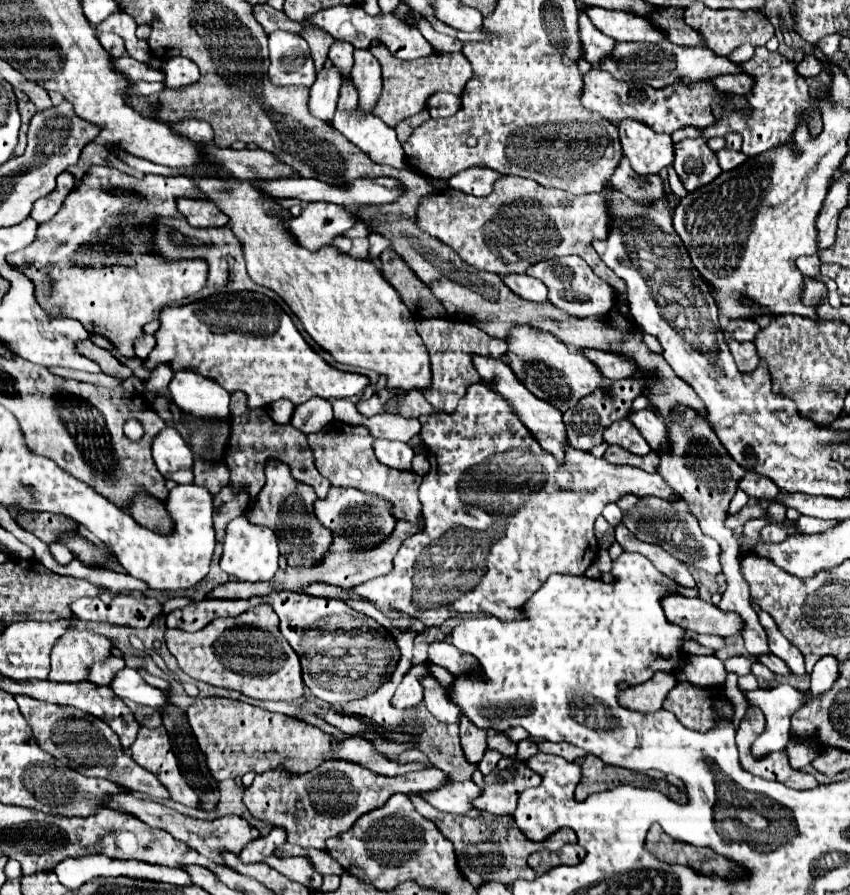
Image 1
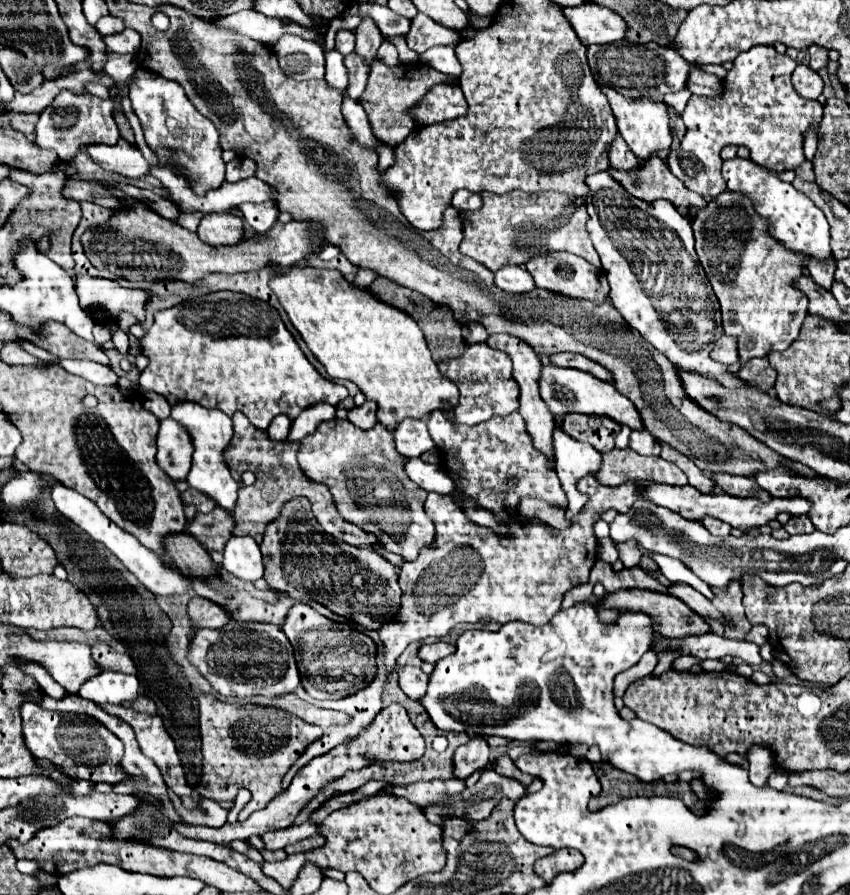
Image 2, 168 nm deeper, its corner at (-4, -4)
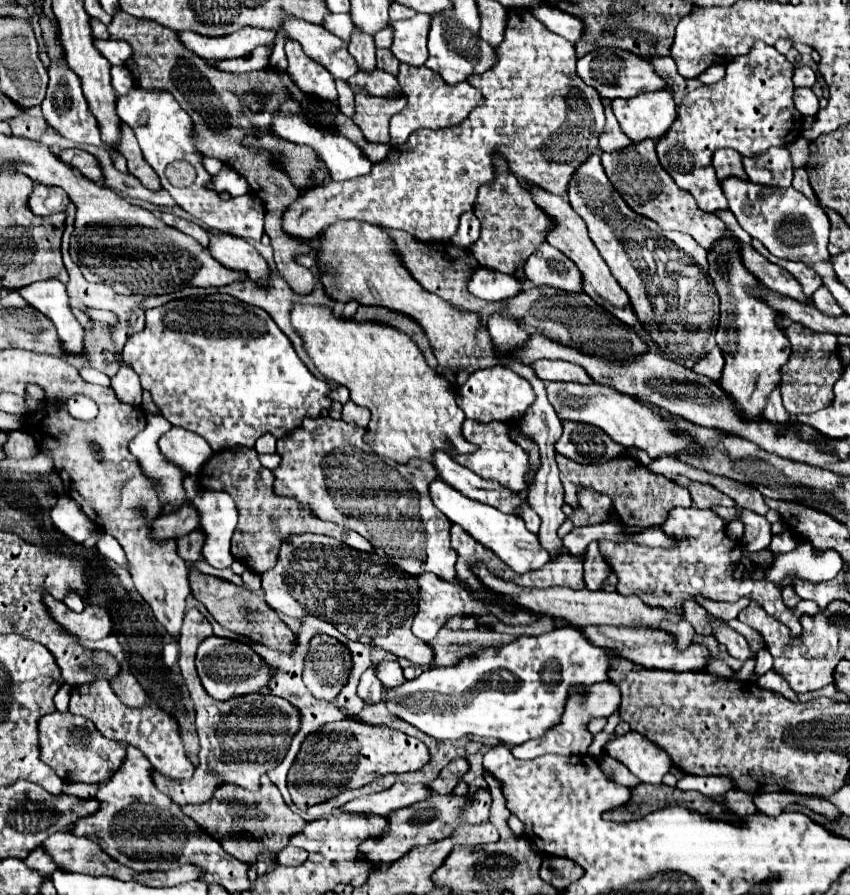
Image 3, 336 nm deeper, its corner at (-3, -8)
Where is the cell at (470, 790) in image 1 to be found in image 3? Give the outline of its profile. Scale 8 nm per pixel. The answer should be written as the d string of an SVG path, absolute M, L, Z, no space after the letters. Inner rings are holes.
M394 784L392 788L388 788L384 792L360 796L360 798L340 806L340 810L348 812L348 814L386 816L388 812L404 808L408 804L414 804L416 800L424 800L430 794L432 792L428 792L428 788L424 784Z

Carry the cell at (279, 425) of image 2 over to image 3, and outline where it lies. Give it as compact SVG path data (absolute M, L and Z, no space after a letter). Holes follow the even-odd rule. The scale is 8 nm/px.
M264 434L262 438L258 438L254 450L258 454L272 454L272 452L276 452L276 438L272 434Z

